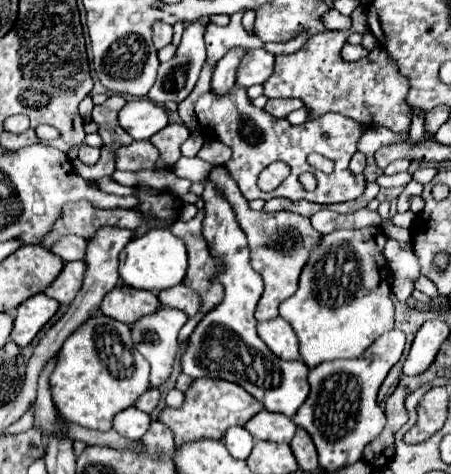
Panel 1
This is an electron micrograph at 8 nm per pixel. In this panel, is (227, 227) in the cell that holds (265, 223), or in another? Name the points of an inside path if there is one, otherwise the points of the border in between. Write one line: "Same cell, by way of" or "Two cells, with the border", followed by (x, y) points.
Two cells, with the border (208, 177), (231, 203), (238, 223), (241, 225), (242, 231), (245, 231), (247, 235), (253, 270), (261, 275), (264, 282), (264, 292), (257, 304)

